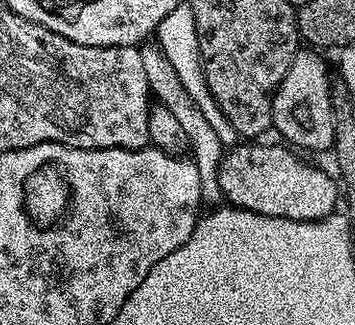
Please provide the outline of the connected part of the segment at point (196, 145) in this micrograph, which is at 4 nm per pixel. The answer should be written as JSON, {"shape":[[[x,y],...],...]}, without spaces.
{"shape":[[[149,46],[141,48],[141,57],[143,58],[143,70],[147,70],[149,91],[160,104],[167,106],[167,110],[171,110],[171,114],[175,114],[175,118],[179,118],[179,126],[183,126],[183,134],[187,134],[191,145],[191,159],[199,170],[204,199],[206,201],[218,199],[221,196],[221,191],[217,181],[217,167],[221,164],[223,155],[219,138],[215,138],[215,130],[211,130],[211,126],[207,126],[207,118],[203,118],[203,114],[199,114],[195,102],[191,102],[191,94],[187,94],[187,90],[183,88],[183,83],[179,80],[179,75],[175,74],[174,67],[171,66],[171,62],[167,60],[161,49],[156,46],[147,47]]]}

